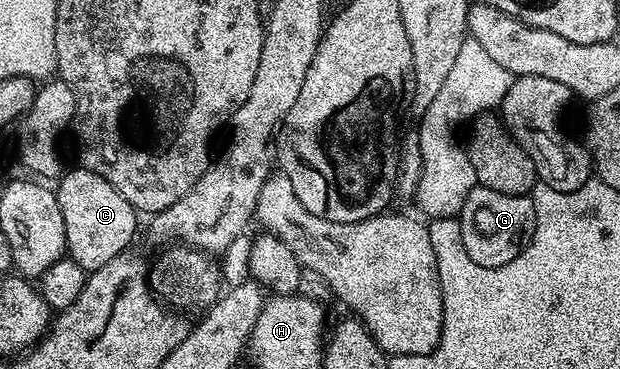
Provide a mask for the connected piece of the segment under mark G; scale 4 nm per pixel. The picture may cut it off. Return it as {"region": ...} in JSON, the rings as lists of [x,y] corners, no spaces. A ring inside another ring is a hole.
{"region":[[[475,184],[474,189],[468,191],[468,199],[457,219],[468,259],[472,259],[474,265],[489,269],[504,267],[504,263],[512,263],[532,239],[536,227],[534,199],[530,195],[500,195],[500,191]]]}

